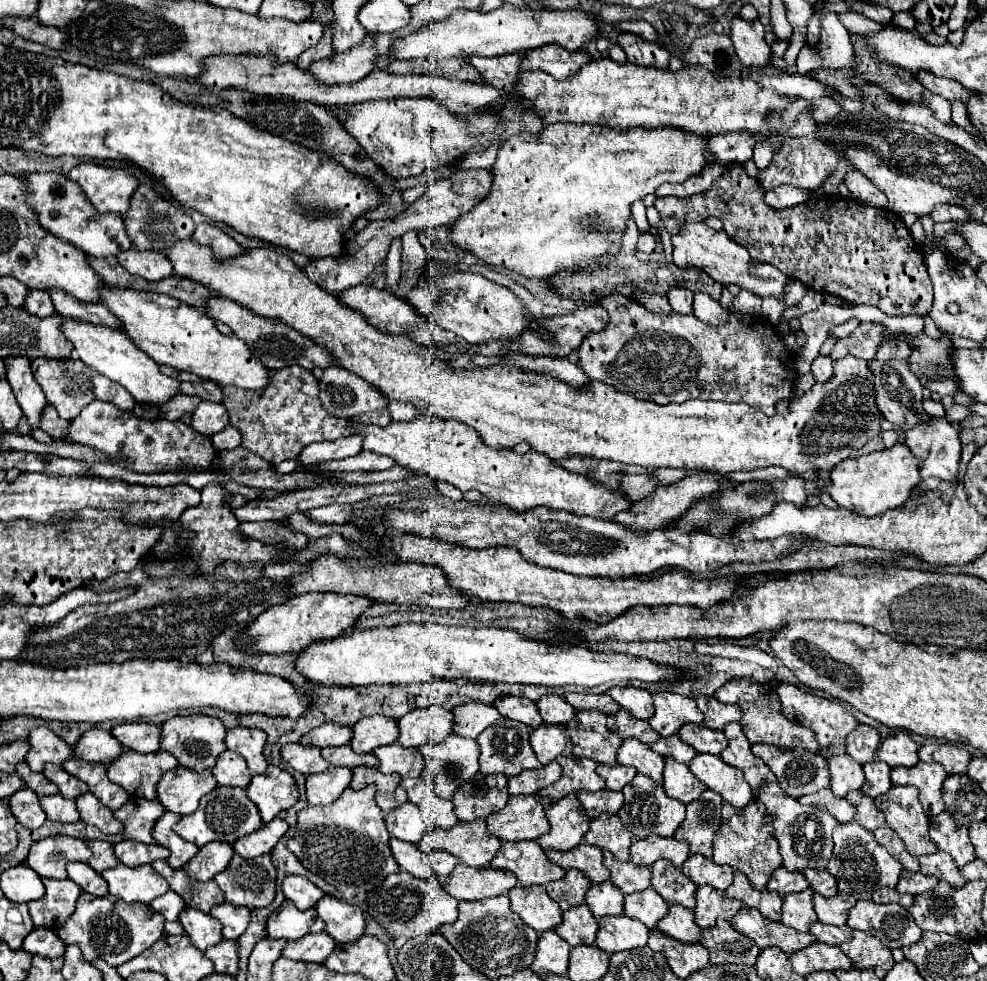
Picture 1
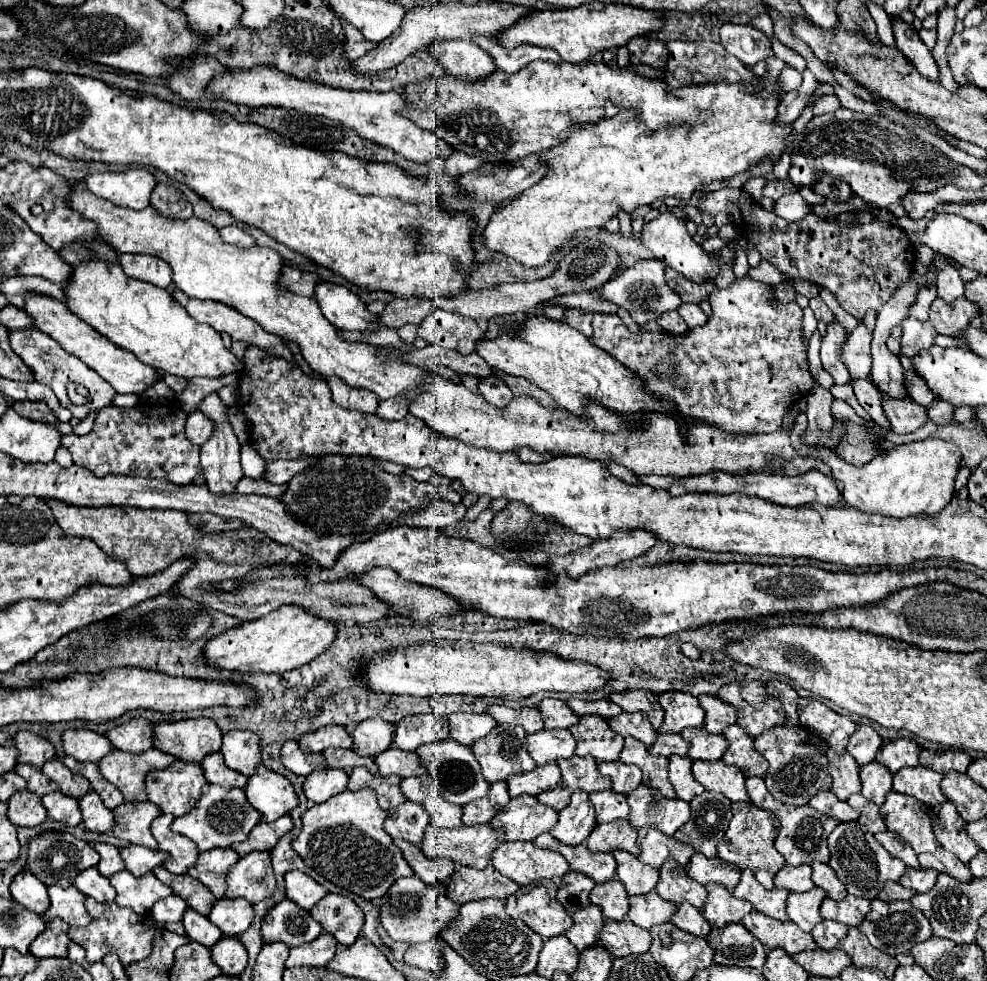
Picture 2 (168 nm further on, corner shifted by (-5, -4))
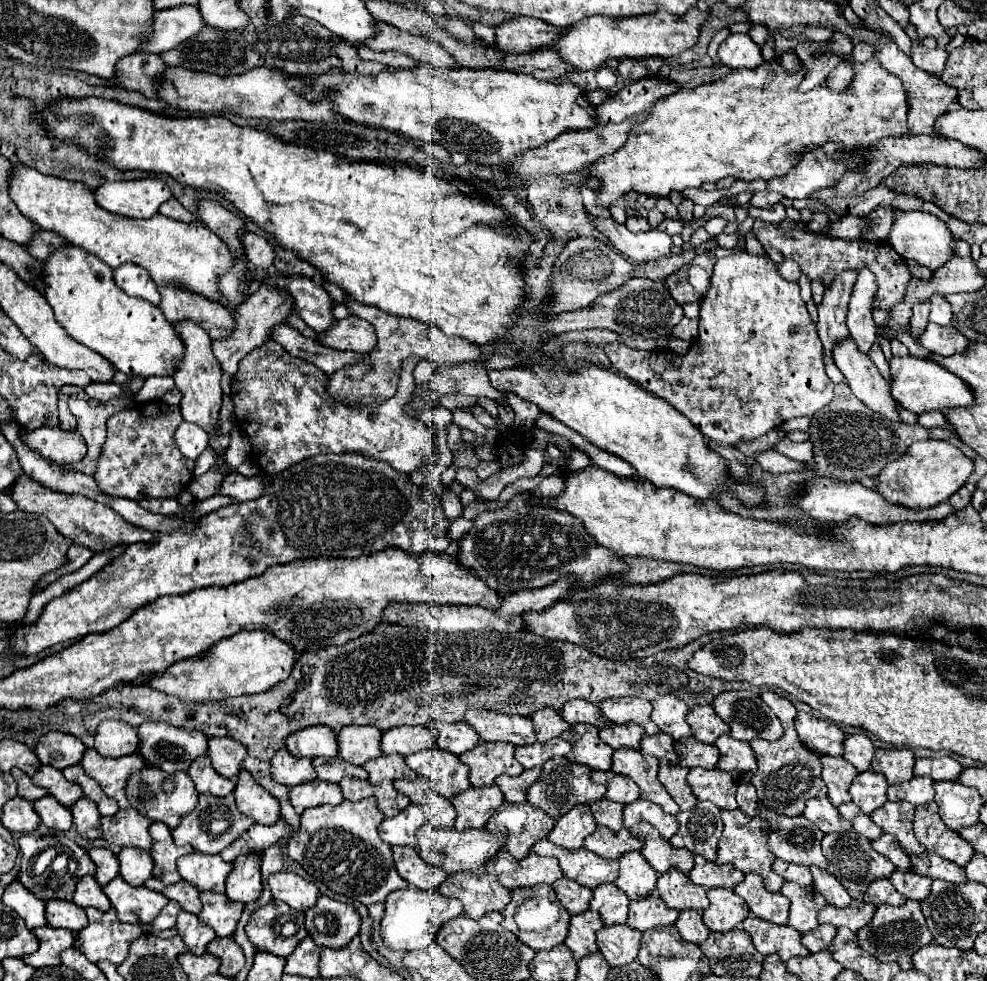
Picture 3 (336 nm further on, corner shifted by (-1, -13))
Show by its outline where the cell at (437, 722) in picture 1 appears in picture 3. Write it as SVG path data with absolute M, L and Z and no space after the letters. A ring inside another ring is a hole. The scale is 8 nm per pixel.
M418 725L418 727L394 727L384 731L380 747L384 755L410 755L416 751L424 751L434 747L436 743L436 735L430 727L426 725Z

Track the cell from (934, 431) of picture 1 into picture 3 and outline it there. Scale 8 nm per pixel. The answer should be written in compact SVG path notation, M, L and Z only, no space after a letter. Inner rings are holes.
M846 337L842 343L838 343L838 347L834 347L832 359L846 377L846 383L850 385L852 393L862 403L866 403L866 407L892 421L900 419L896 413L898 403L890 397L888 381L880 375L872 359L866 353L858 351L854 339Z

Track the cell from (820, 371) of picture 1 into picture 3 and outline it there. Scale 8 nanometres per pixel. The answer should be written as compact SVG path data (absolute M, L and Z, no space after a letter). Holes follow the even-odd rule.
M844 271L842 275L838 275L838 279L834 279L834 283L830 283L830 287L824 291L824 299L818 305L816 325L826 355L832 355L832 347L848 337L846 311L856 275L856 271Z

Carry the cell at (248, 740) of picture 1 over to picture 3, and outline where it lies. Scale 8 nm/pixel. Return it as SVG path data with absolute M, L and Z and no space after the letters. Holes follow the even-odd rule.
M216 737L216 739L208 741L206 755L210 757L216 773L220 773L226 779L236 781L236 777L242 769L242 761L246 757L246 747L234 739Z

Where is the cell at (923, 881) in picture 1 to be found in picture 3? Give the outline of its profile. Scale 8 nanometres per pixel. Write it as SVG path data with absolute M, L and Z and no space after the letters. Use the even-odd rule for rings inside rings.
M894 871L888 879L896 887L896 891L900 891L906 899L916 899L916 901L926 899L926 895L930 891L930 885L932 885L930 877L922 877L914 871L906 871L906 873L904 871Z

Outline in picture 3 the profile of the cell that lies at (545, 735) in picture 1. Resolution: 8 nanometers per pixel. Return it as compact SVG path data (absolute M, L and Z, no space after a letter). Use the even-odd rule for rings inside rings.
M534 743L534 745L526 745L526 747L516 747L514 757L522 767L530 769L530 767L540 767L544 761L554 757L554 751L552 751L550 743L546 743L546 745Z

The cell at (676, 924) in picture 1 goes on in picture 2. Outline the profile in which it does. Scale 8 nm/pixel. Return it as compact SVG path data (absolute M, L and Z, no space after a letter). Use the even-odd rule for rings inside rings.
M684 902L678 906L678 912L672 916L670 920L674 926L678 926L680 930L692 934L692 936L702 936L706 938L710 932L710 924L704 920L702 912L698 908L694 908L692 904Z

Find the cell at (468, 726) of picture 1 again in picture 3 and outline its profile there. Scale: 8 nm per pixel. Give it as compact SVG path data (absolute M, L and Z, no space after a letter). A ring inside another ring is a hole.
M432 721L428 725L436 729L436 745L454 755L462 755L480 743L478 733L464 721L458 721L458 723Z

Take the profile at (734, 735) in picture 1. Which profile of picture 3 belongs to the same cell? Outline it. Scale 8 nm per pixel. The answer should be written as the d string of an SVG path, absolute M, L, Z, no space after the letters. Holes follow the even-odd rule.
M720 735L714 743L720 751L718 769L728 771L736 783L750 783L756 771L756 757L746 741L736 741L730 735Z

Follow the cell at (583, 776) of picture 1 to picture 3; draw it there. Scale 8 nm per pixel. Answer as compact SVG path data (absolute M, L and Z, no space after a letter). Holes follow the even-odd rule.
M554 757L542 765L542 775L540 775L538 783L534 783L530 787L530 791L526 791L526 799L530 805L536 805L544 813L548 813L552 819L560 819L566 811L570 811L570 807L574 807L578 803L586 805L590 801L598 801L604 797L604 793L606 793L606 785L592 781L590 767L570 763L566 757Z

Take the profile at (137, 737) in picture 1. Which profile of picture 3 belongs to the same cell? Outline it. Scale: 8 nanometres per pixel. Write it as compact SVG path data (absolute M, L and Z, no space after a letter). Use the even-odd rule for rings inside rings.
M102 721L94 735L94 749L102 757L124 757L138 749L136 729L122 721Z

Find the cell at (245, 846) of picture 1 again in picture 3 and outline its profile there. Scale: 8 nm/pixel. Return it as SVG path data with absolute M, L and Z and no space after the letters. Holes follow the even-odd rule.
M280 819L274 825L258 825L254 823L248 831L244 831L230 847L226 847L220 857L224 861L234 861L238 855L246 855L246 853L262 853L268 847L272 847L278 839L282 839L286 833L290 833L290 825Z

